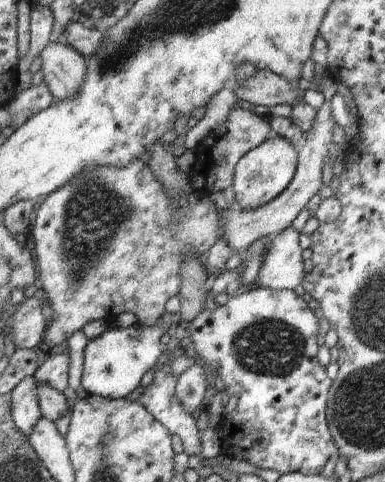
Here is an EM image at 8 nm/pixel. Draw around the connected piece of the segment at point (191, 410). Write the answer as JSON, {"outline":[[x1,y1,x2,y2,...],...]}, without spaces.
{"outline":[[197,361,176,380,175,397,191,416,203,412,203,399,208,387,207,371,208,369]]}

